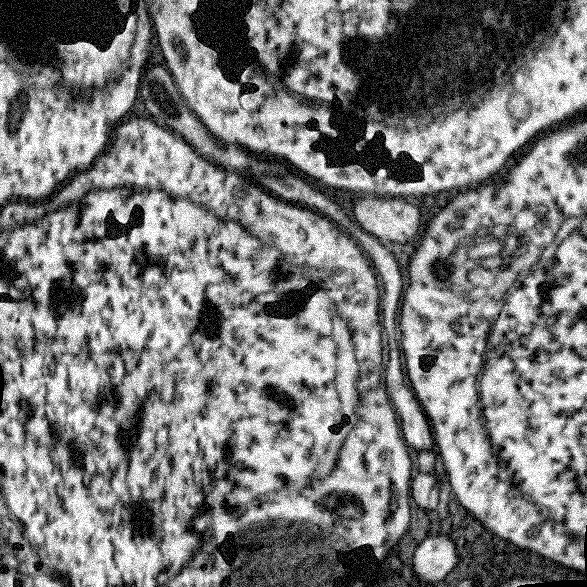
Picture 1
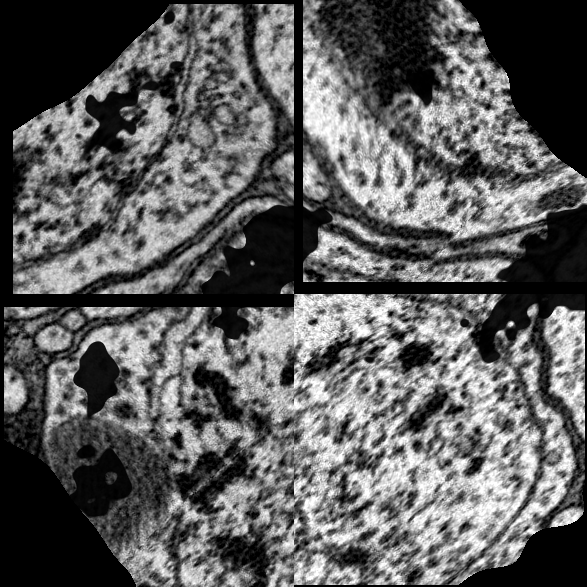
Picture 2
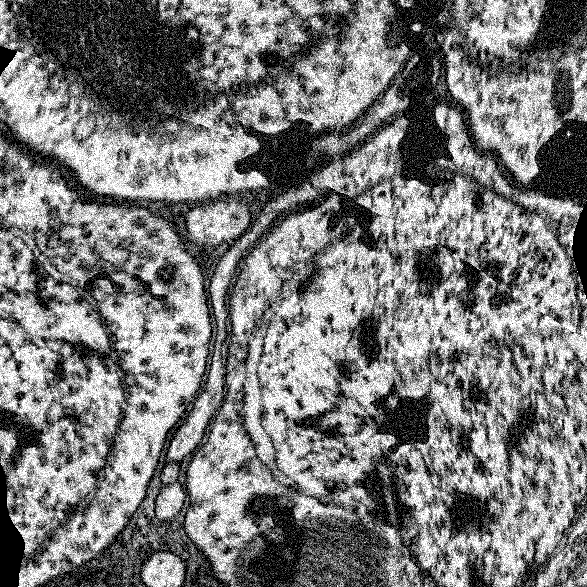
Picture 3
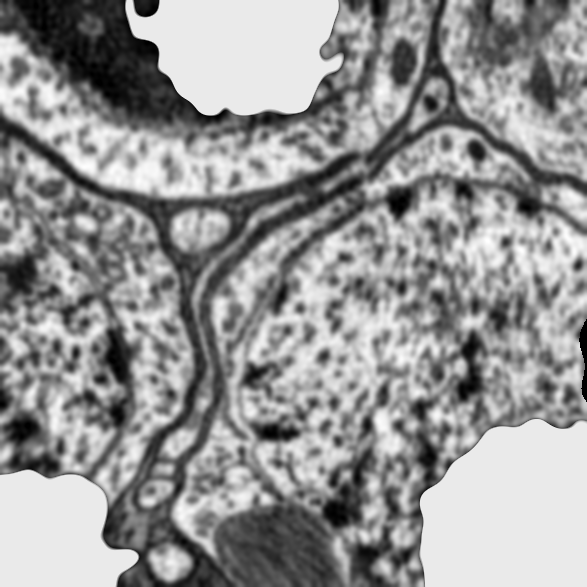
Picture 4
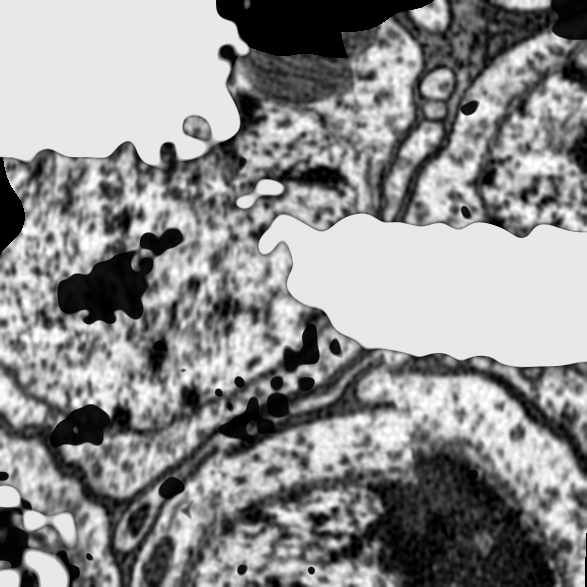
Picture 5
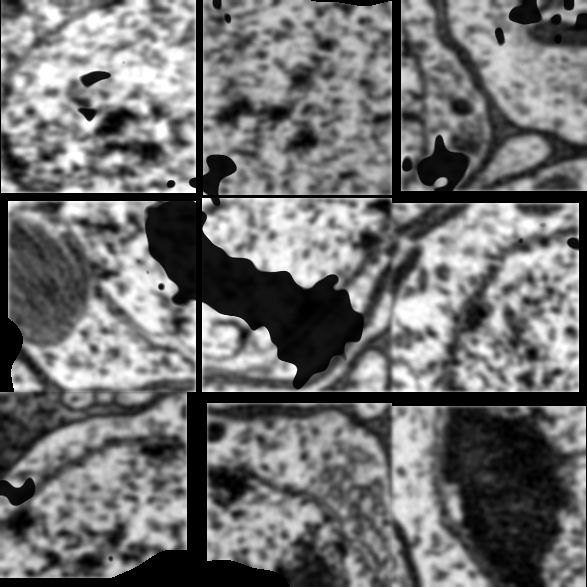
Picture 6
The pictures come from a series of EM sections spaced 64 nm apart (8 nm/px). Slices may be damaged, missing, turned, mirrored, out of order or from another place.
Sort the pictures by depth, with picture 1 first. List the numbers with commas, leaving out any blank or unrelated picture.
1, 3, 2, 5, 4, 6

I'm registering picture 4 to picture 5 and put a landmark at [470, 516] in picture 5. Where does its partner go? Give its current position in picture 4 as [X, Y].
[110, 50]

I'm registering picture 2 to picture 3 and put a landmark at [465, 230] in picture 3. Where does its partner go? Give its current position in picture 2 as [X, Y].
[472, 389]

